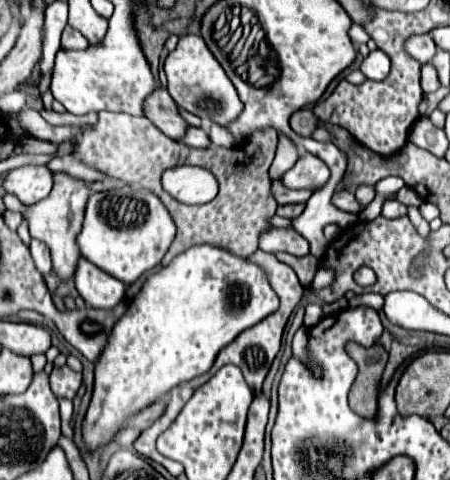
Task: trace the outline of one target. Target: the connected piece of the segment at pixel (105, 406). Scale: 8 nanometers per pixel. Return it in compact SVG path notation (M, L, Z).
M209 244L185 250L175 256L169 266L151 274L131 300L127 312L113 326L113 332L95 362L93 396L83 418L85 452L91 454L109 444L115 434L127 426L125 422L133 414L163 398L177 384L205 374L213 366L221 348L233 342L245 328L251 328L275 312L275 308L279 308L279 298L269 286L269 280L265 280L265 272L261 272L261 268L255 268L255 264L249 264L245 258L233 256Z

